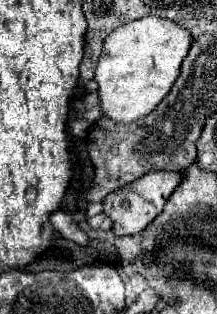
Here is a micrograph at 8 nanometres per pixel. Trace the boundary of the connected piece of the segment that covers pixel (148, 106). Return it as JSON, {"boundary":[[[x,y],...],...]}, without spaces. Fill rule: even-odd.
{"boundary":[[[144,16],[142,20],[128,22],[106,36],[94,72],[102,116],[118,124],[132,124],[148,116],[170,92],[190,44],[192,36],[188,30],[158,16]]]}

